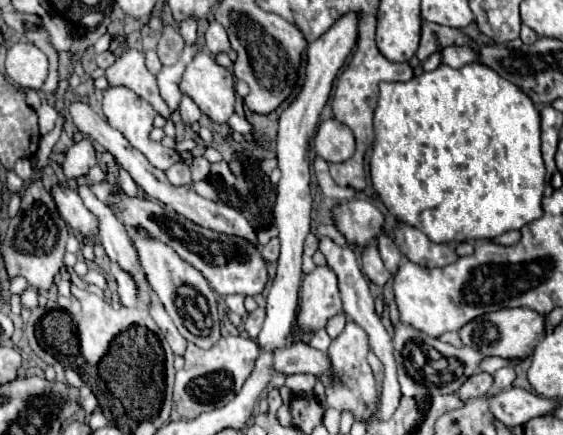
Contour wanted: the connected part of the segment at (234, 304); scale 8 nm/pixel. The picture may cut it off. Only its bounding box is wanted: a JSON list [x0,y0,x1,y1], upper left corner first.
[225,294,247,316]

